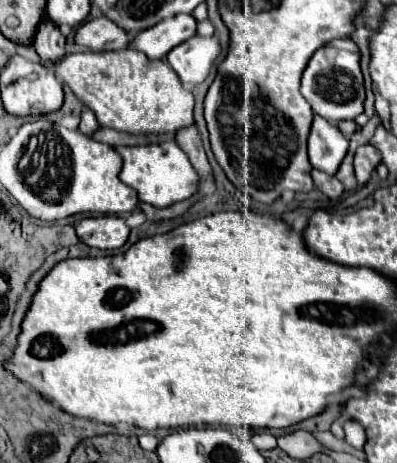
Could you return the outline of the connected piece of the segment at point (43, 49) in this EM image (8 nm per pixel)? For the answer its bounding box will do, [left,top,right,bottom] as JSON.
[32,16,66,62]

